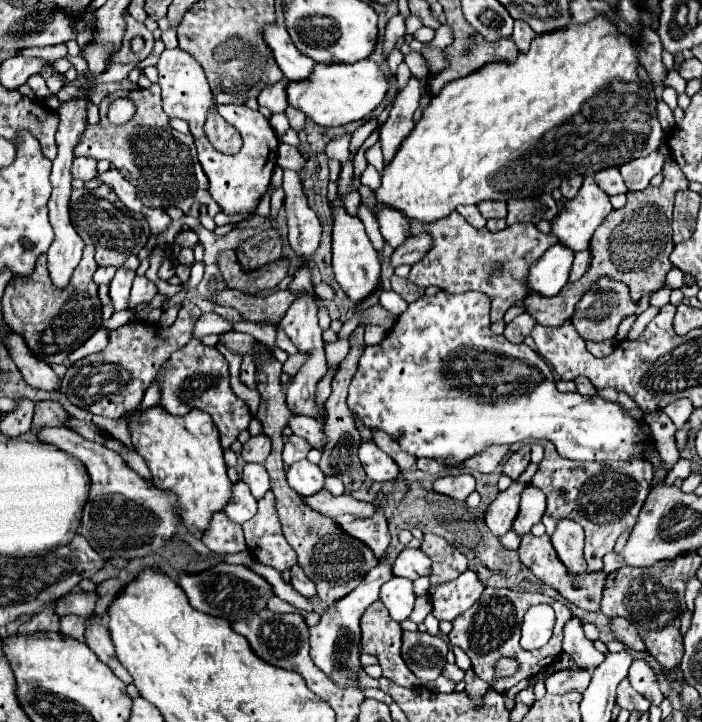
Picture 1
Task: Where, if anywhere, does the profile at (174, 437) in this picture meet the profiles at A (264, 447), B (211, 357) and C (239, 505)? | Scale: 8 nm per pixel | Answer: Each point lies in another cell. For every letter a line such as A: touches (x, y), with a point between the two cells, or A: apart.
A: apart
B: touches (201, 410)
C: touches (229, 499)

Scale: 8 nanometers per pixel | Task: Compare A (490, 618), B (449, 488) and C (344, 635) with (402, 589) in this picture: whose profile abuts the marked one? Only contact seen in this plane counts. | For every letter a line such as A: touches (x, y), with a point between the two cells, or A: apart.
A: apart
B: apart
C: touches (384, 583)

